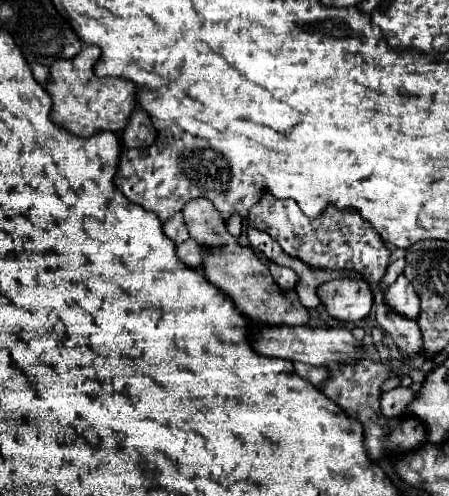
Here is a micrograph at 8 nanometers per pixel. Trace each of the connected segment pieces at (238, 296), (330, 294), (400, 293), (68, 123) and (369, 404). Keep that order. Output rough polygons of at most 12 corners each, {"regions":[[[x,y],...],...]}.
{"regions":[[[210,200],[182,212],[210,246],[206,278],[264,326],[306,326],[310,312],[228,234]],[[324,282],[318,296],[342,322],[364,320],[374,304],[368,282]],[[402,274],[386,290],[394,312],[416,320],[420,300]],[[98,46],[50,70],[52,118],[76,136],[118,132],[136,84],[98,78]],[[374,360],[330,364],[320,390],[364,424],[376,462],[426,444],[426,426],[400,424],[380,410],[382,386],[408,374]]]}

